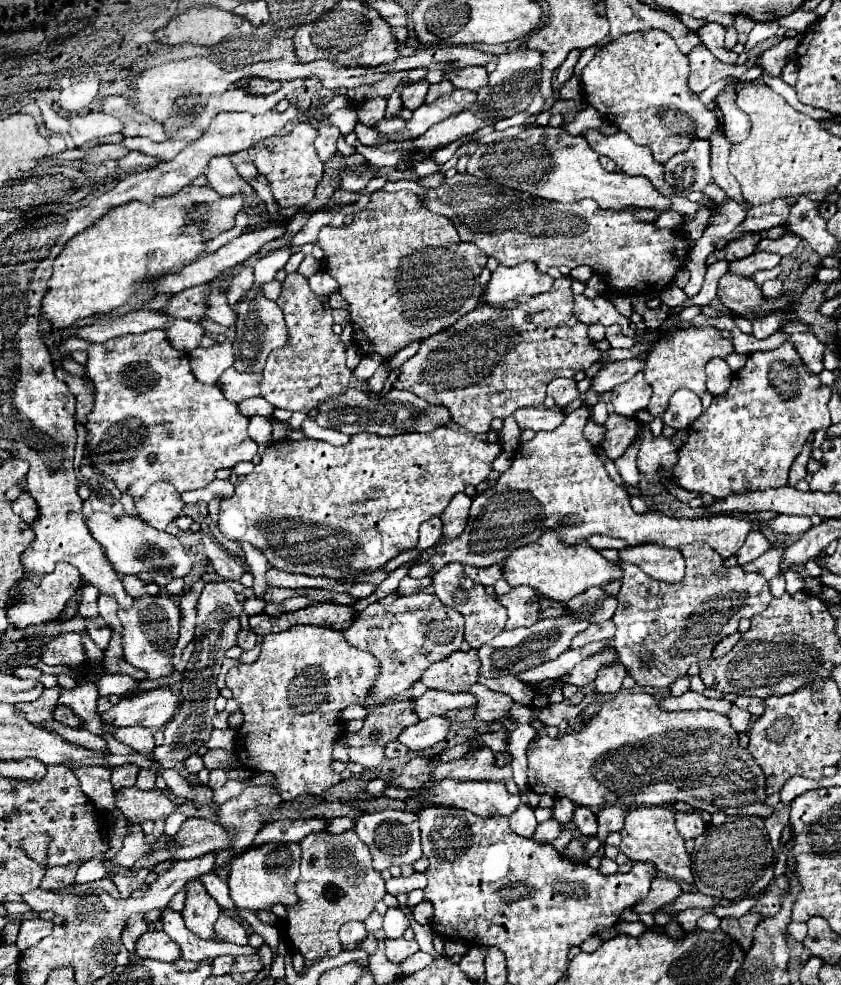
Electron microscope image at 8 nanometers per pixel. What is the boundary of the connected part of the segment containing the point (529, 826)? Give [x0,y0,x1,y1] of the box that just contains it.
[508,804,538,838]

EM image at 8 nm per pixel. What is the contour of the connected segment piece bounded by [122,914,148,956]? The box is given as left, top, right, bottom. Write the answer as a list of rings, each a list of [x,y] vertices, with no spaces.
[[[134,914],[130,916],[124,932],[122,932],[122,944],[128,948],[128,952],[134,956],[134,942],[138,940],[140,934],[144,934],[148,930],[148,922],[146,922],[146,914]]]

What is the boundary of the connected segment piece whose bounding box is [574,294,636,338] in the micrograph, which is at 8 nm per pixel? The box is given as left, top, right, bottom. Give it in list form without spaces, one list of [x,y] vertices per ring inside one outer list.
[[[584,294],[576,296],[576,308],[574,308],[576,316],[580,322],[584,324],[602,324],[602,326],[610,326],[614,322],[618,322],[624,330],[626,336],[634,336],[636,334],[636,324],[632,324],[628,318],[624,318],[610,300],[606,300],[604,296],[596,296],[596,298],[586,298]]]

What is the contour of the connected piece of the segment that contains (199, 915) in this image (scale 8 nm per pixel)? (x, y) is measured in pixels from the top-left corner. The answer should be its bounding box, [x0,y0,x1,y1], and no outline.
[182,880,220,940]

